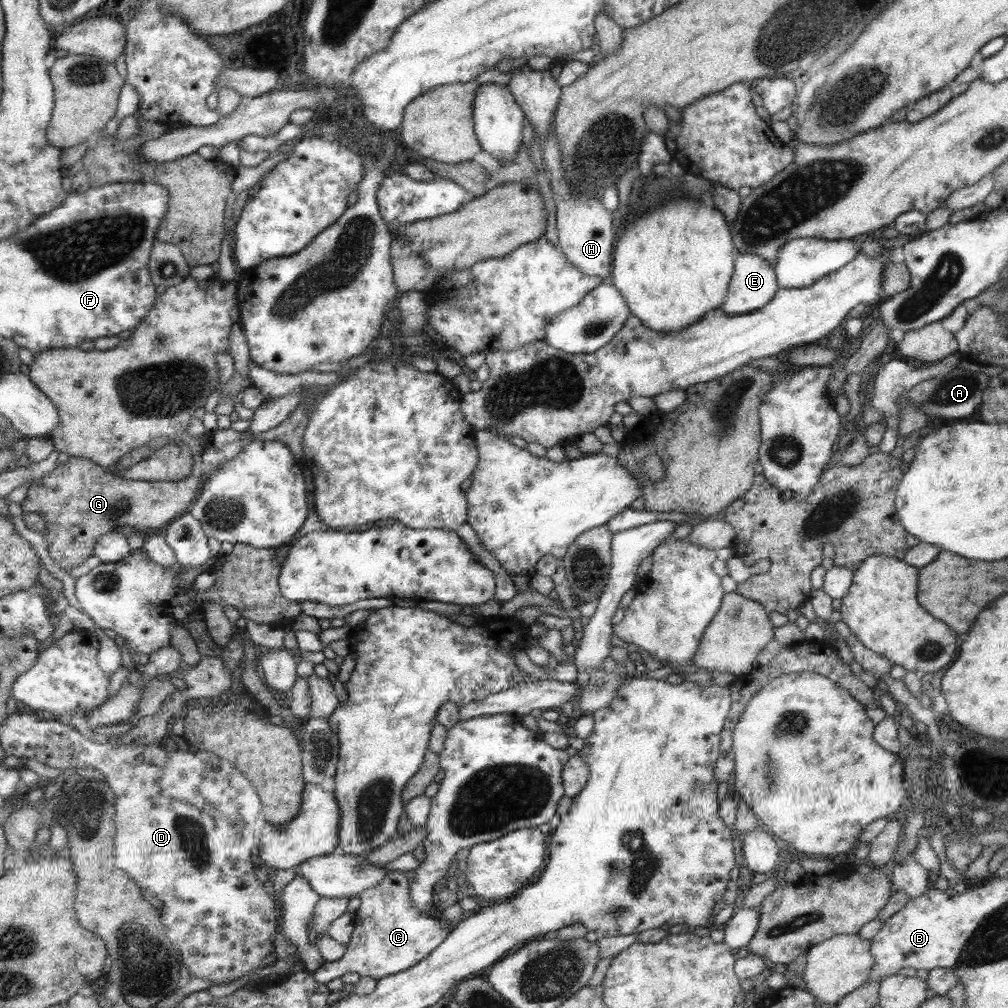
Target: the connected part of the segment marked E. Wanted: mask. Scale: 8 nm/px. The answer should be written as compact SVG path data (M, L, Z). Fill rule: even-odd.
M753 253L738 254L728 294L719 308L729 316L757 311L775 298L777 290L773 266Z

